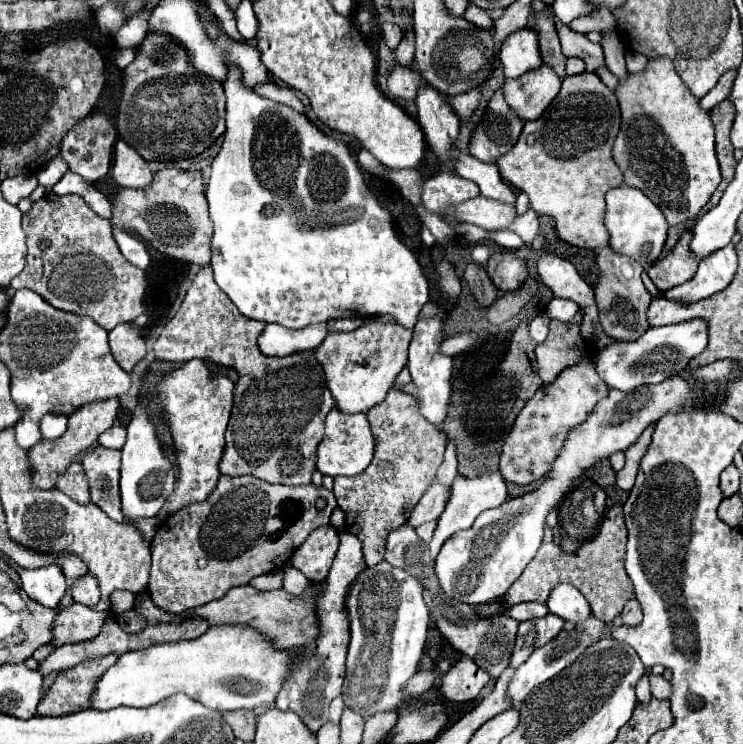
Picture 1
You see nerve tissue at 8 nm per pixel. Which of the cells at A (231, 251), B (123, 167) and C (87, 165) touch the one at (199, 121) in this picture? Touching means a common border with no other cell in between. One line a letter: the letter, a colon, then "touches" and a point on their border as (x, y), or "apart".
A: touches (225, 107)
B: touches (133, 148)
C: touches (115, 127)

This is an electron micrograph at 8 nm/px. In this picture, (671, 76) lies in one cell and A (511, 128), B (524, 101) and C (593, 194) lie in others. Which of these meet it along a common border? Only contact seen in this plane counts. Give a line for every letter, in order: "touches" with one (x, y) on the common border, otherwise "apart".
A: apart
B: apart
C: touches (615, 137)

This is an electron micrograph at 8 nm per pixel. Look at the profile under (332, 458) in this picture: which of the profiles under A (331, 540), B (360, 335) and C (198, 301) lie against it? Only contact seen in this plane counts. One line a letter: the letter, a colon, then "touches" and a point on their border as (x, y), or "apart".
A: apart
B: touches (349, 413)
C: touches (322, 437)

